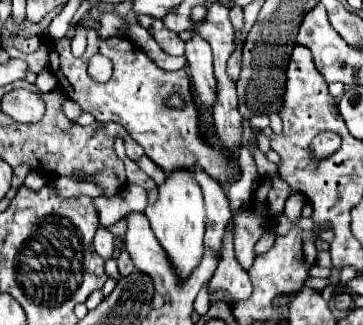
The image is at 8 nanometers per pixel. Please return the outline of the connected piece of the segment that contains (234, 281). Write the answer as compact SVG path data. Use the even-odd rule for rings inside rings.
M231 220L229 226L227 226L227 232L225 232L225 238L221 242L219 268L213 274L213 278L209 282L209 288L211 290L217 290L217 288L227 290L235 300L239 300L239 298L249 298L251 282L249 282L247 272L243 270L243 266L239 264L239 260L235 256L233 232L235 232L235 226L233 226L233 220Z

